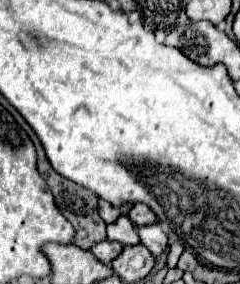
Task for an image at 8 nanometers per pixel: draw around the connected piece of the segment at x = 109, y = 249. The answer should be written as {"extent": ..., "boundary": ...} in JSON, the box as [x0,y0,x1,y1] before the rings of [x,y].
{"extent":[92,240,122,264],"boundary":[[[110,240],[98,242],[98,244],[92,248],[92,254],[94,254],[100,262],[106,262],[106,264],[110,264],[114,258],[118,258],[120,252],[122,252],[122,244],[120,244],[120,242],[110,242]]]}

